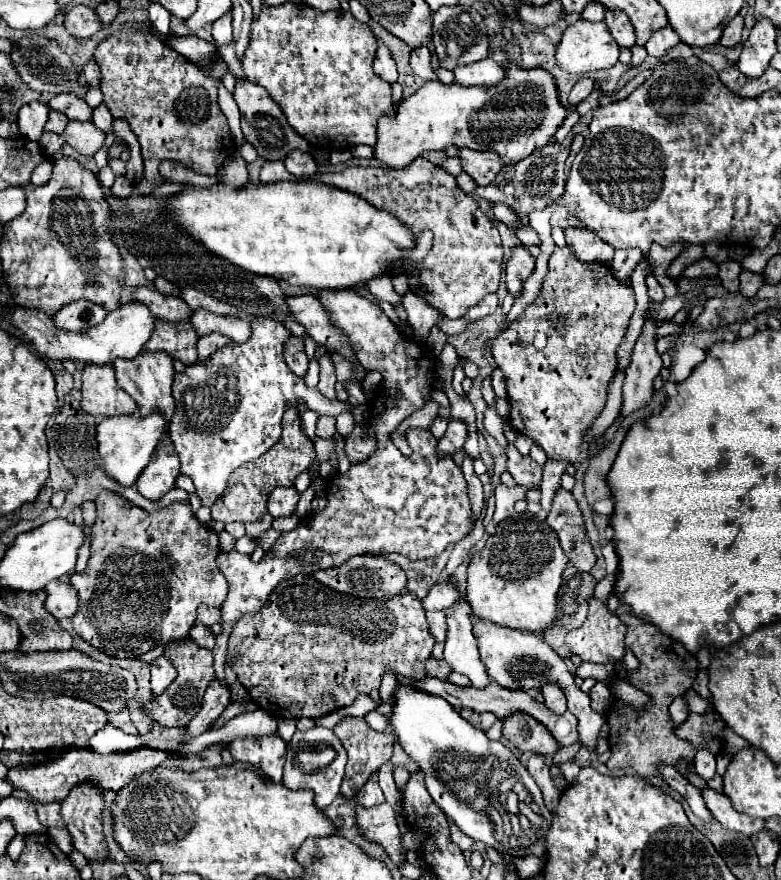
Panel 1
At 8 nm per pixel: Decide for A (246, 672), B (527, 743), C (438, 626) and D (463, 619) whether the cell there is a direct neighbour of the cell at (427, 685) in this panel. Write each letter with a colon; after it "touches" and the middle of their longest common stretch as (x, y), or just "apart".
A: touches (411, 677)
B: touches (537, 720)
C: apart
D: touches (480, 687)

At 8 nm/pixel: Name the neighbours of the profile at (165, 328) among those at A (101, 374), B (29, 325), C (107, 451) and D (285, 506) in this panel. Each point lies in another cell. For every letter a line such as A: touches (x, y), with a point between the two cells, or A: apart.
A: apart
B: touches (150, 336)
C: apart
D: apart

